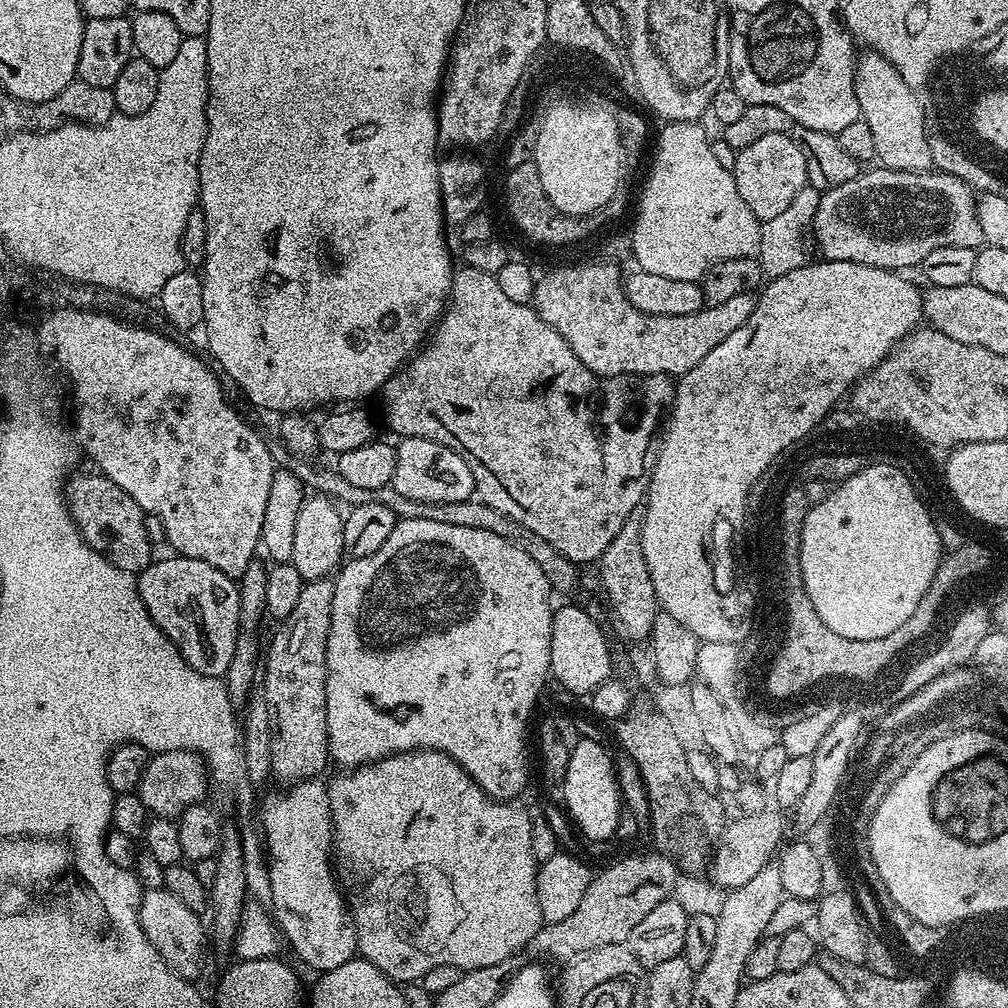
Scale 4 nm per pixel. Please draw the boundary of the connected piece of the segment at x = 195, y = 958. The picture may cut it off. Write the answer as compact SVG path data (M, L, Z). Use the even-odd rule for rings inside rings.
M164 887L158 890L147 890L141 895L140 925L146 938L150 938L154 950L158 950L158 954L162 954L162 962L166 962L166 966L170 966L170 970L174 970L174 974L178 974L183 980L193 982L199 981L200 971L204 968L204 951L210 948L205 921L203 924L200 919L202 919L201 913L190 910L190 906L185 906L175 894L170 894L170 890L166 890Z

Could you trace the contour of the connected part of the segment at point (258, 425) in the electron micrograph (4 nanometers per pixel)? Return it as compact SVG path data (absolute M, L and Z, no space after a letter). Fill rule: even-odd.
M248 404L243 409L242 415L252 429L262 438L262 442L266 445L266 450L270 453L273 464L279 469L290 472L297 480L309 491L325 495L331 499L337 500L339 503L348 504L347 507L353 508L358 505L382 505L386 506L397 519L401 520L424 520L432 522L449 523L452 526L469 526L478 530L487 530L492 534L497 534L500 538L506 538L507 541L514 542L520 550L529 554L530 558L538 564L542 569L542 574L546 574L549 584L557 593L572 592L579 582L580 576L577 565L566 559L558 550L554 550L554 546L550 546L550 542L546 542L546 538L542 538L537 531L530 530L528 526L523 526L516 519L504 515L500 511L495 510L492 506L483 500L473 498L471 500L463 500L462 502L417 502L412 498L403 498L398 490L394 490L392 485L388 485L377 490L359 489L353 486L346 479L342 478L334 468L324 468L322 466L314 466L307 457L293 454L286 442L282 440L281 434L281 418L283 413L276 410L267 409L266 406L258 406L257 404Z

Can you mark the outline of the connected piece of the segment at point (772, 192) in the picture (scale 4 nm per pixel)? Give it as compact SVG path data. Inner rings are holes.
M766 134L766 138L758 138L758 142L739 149L731 173L738 186L738 194L742 194L742 202L750 206L750 214L754 214L761 222L777 217L797 197L800 190L809 187L806 158L802 158L802 150L798 150L795 140L788 134Z

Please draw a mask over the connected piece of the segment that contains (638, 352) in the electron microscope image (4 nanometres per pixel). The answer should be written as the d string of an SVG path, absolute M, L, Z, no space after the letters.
M597 262L598 264L568 264L565 268L556 268L553 272L541 275L536 282L536 299L534 307L538 315L578 354L578 358L598 376L667 376L679 378L686 375L698 362L722 342L722 338L730 338L750 314L754 314L756 296L751 292L734 294L734 298L715 306L705 306L694 314L681 316L655 316L638 310L624 293L624 276L615 263Z

